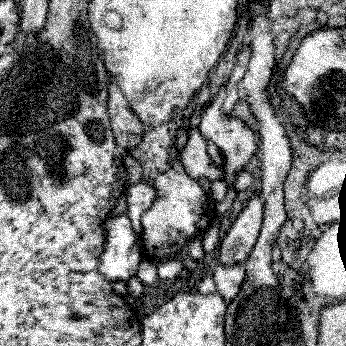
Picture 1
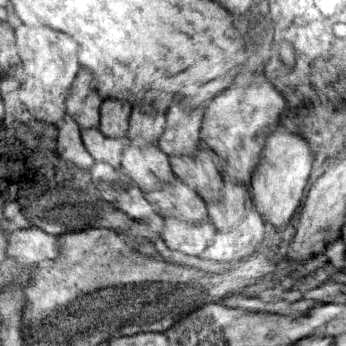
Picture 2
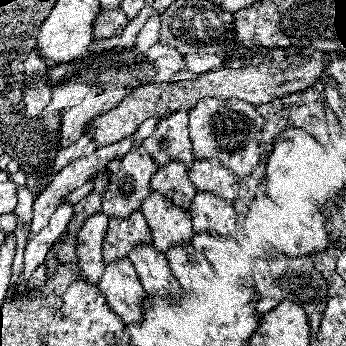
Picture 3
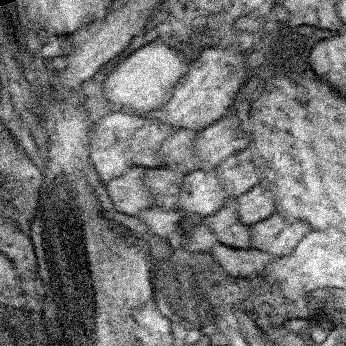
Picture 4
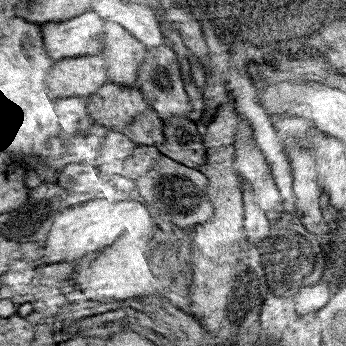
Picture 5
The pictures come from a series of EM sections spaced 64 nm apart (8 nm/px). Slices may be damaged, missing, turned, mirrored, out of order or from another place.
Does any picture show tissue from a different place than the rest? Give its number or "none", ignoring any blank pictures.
1

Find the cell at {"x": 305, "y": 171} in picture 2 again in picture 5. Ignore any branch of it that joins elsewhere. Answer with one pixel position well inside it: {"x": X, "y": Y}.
{"x": 136, "y": 261}

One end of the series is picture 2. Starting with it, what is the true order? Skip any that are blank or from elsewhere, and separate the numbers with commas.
2, 4, 3, 5

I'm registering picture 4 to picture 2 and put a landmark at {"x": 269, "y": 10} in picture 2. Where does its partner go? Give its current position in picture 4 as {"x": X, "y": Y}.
{"x": 298, "y": 24}

